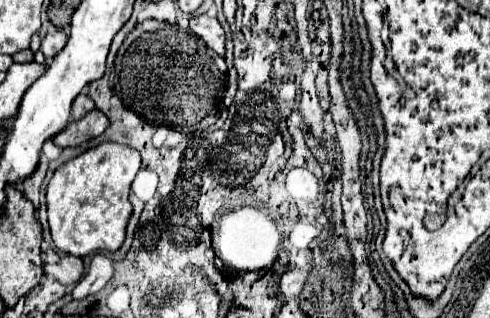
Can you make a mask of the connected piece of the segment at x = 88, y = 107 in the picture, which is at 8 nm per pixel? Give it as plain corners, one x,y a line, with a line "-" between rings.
80,94
76,100
74,100
74,104
72,104
72,120
74,122
78,122
78,120
82,120
88,112
92,112
94,110
94,102
86,96
86,94

